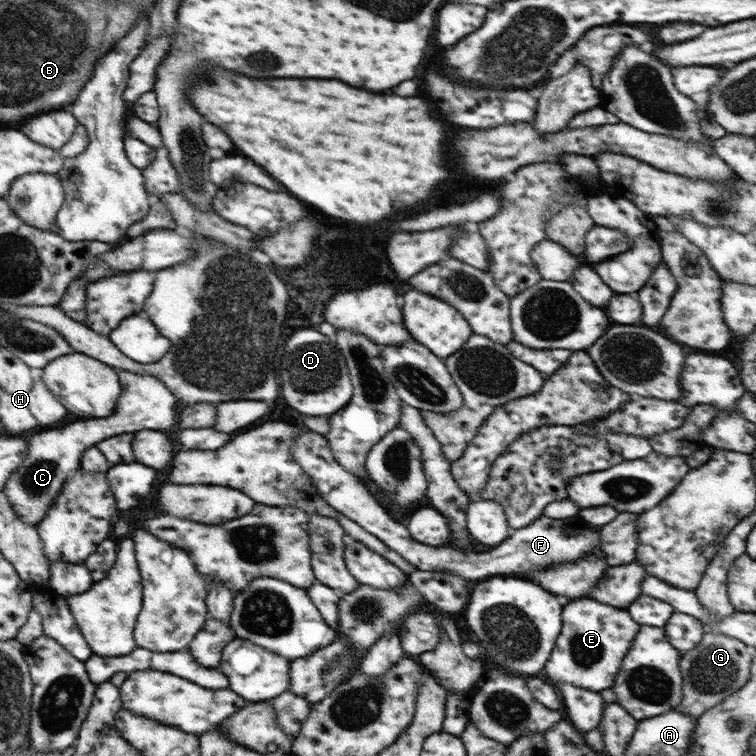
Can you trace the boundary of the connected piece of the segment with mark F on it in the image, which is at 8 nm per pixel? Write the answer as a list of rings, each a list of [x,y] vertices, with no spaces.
[[[301,429],[300,434],[294,438],[292,454],[294,454],[294,459],[302,465],[306,474],[311,477],[314,485],[319,489],[319,494],[333,509],[344,514],[346,518],[357,522],[366,532],[377,536],[384,544],[398,552],[406,562],[421,570],[423,575],[427,575],[430,571],[436,571],[452,573],[462,576],[462,578],[470,578],[470,580],[488,578],[488,576],[494,577],[498,574],[521,576],[526,572],[538,572],[538,570],[552,568],[554,564],[574,562],[574,560],[580,560],[588,554],[592,556],[594,548],[598,548],[601,544],[600,528],[581,517],[553,519],[546,515],[540,515],[524,528],[511,531],[506,540],[484,554],[464,554],[462,550],[450,546],[434,548],[424,546],[412,538],[406,526],[398,524],[392,518],[388,510],[374,498],[367,485],[340,466],[340,463],[334,459],[325,436],[312,431],[304,432]]]

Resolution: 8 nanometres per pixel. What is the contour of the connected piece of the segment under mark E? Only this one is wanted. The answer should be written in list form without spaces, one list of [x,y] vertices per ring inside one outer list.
[[[584,597],[572,599],[563,606],[562,628],[544,674],[554,682],[574,684],[589,691],[610,689],[640,627],[626,609]]]

